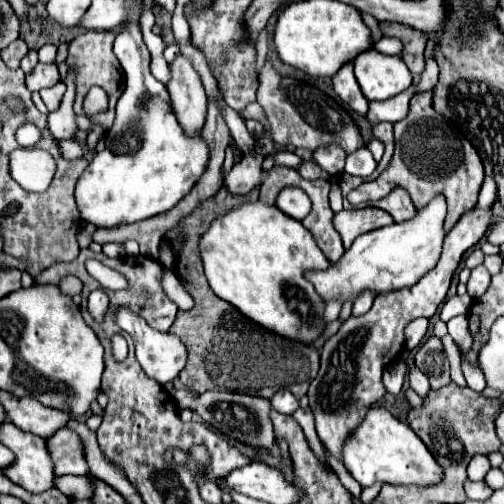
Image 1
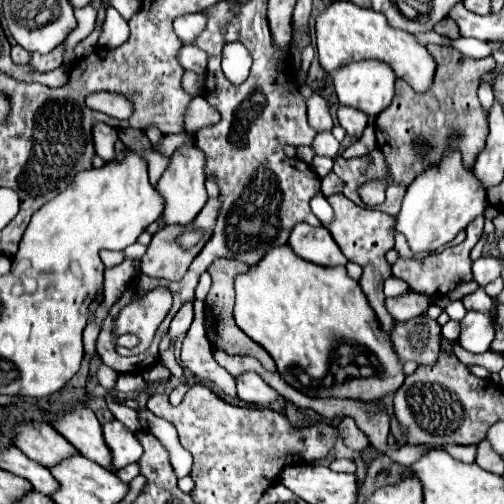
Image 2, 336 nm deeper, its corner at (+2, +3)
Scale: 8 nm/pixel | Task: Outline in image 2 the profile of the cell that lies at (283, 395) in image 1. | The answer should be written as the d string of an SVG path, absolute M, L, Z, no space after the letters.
M243 372L235 378L237 382L237 396L253 406L269 406L277 400L277 392L263 382L263 378L257 372Z

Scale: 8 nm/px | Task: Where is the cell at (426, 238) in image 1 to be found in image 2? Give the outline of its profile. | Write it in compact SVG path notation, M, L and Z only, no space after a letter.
M449 148L449 152L441 156L439 164L433 164L421 176L417 176L413 184L409 184L401 212L397 216L397 230L407 238L415 254L437 252L439 248L449 244L461 230L465 230L475 216L483 214L485 206L485 186L477 180L473 168L465 168L461 152Z

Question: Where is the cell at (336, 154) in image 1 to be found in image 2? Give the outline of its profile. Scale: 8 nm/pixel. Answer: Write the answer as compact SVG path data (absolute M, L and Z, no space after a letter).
M313 92L311 98L307 100L307 116L309 116L309 124L317 132L325 132L325 130L333 128L329 106L327 106L325 98L321 94L317 94L317 92Z

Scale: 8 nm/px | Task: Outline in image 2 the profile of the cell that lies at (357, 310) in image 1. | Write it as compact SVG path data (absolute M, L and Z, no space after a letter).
M391 276L385 280L385 296L403 296L403 294L411 294L415 290L409 288L409 284L405 284L403 280Z

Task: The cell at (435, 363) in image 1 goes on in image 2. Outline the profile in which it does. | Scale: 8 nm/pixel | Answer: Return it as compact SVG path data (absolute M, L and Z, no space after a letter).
M421 314L407 322L393 320L391 342L401 362L417 362L417 364L435 364L441 350L441 326L437 320Z

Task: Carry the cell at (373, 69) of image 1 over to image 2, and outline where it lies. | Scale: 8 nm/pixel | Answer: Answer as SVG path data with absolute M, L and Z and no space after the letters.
M363 60L363 62L347 64L345 68L331 72L331 78L335 84L335 92L339 96L339 102L343 106L353 106L353 108L365 112L367 116L379 116L391 104L391 100L395 96L393 70L387 64L381 64L377 60Z

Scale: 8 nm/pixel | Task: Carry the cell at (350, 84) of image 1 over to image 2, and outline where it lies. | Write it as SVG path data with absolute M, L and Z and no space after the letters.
M339 106L339 110L337 110L337 118L339 118L339 124L347 130L349 136L361 138L363 130L365 130L365 126L367 126L367 116L365 116L361 110Z

